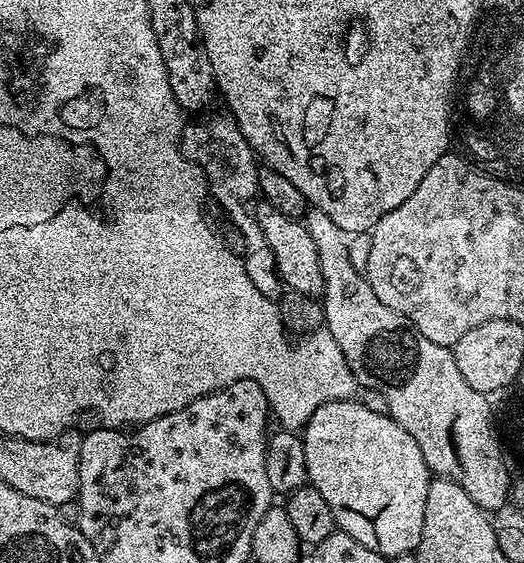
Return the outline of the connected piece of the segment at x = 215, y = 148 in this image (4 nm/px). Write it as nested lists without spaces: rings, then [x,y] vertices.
[[[219,112],[215,119],[197,124],[197,126],[186,123],[186,127],[187,134],[185,134],[185,142],[183,142],[185,154],[195,160],[199,156],[201,162],[207,164],[207,172],[209,172],[209,178],[211,178],[211,184],[213,184],[217,198],[229,208],[229,212],[235,216],[237,224],[243,228],[247,238],[253,240],[243,252],[244,267],[247,268],[247,276],[250,277],[251,284],[259,292],[263,292],[263,296],[274,300],[280,299],[283,283],[277,274],[274,254],[270,252],[269,247],[259,244],[257,230],[255,230],[253,222],[245,216],[245,210],[243,210],[245,198],[253,192],[253,188],[256,188],[258,184],[259,164],[253,149],[247,144],[246,137],[243,136],[238,122],[227,112]]]

